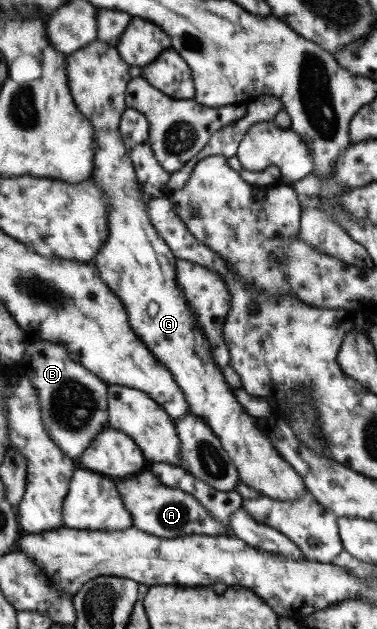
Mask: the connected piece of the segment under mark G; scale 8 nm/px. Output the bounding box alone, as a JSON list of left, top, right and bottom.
[65,39,307,501]

